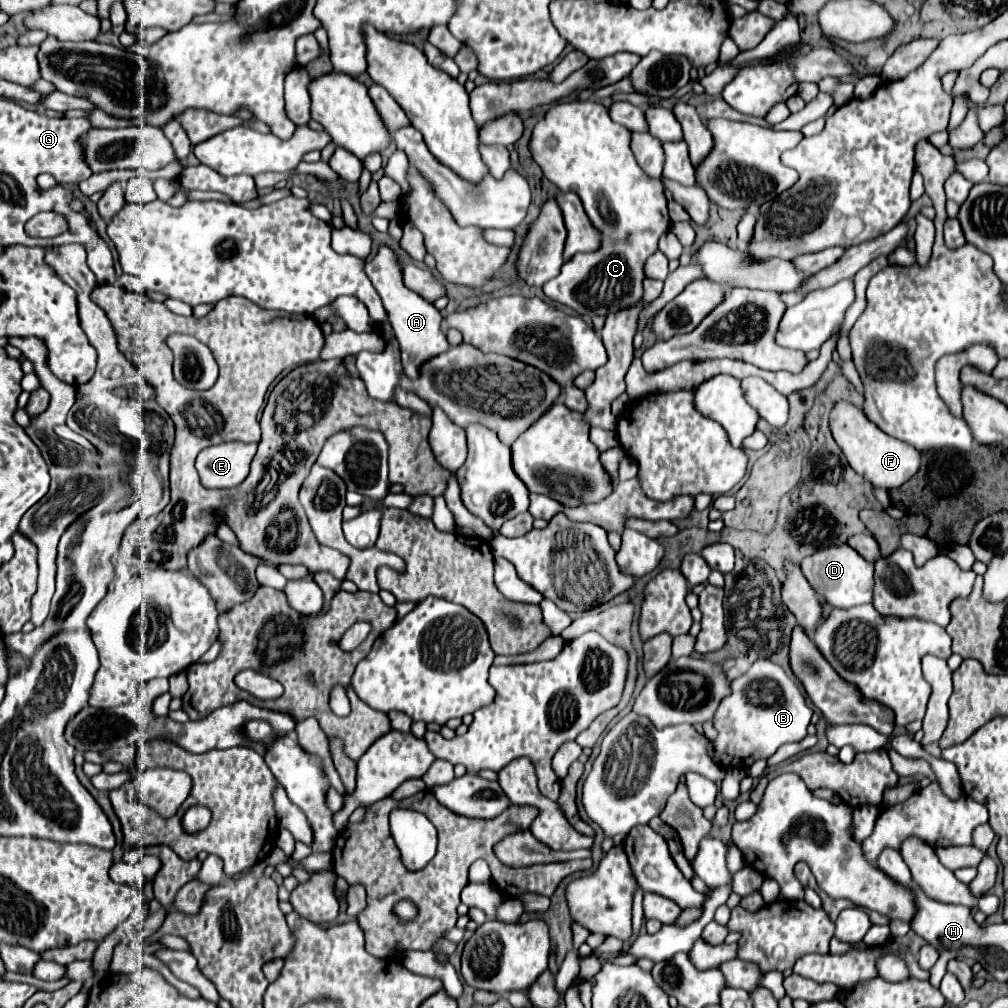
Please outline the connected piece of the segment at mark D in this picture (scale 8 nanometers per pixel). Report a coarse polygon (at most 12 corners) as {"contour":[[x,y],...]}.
{"contour":[[854,548],[802,562],[830,608],[872,604],[874,566]]}

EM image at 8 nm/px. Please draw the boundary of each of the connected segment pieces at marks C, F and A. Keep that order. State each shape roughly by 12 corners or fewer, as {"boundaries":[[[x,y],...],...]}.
{"boundaries":[[[560,102],[532,158],[600,246],[544,294],[580,316],[644,300],[664,186],[598,102]],[[850,402],[830,414],[854,472],[882,490],[920,470],[920,452]],[[382,246],[364,264],[410,378],[448,350],[442,314],[402,282]]]}

